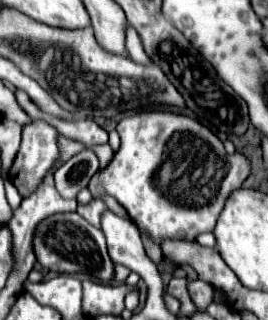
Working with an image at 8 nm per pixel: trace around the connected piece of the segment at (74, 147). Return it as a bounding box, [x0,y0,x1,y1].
[59,137,81,161]

